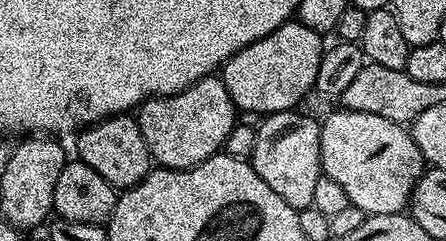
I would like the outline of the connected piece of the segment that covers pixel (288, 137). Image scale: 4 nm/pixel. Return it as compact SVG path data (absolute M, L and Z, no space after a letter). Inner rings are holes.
M287 109L281 113L269 113L264 122L256 125L254 151L250 164L263 181L278 196L286 199L290 207L297 211L307 209L314 199L314 186L322 176L320 168L320 127L321 122L307 117L301 111Z

